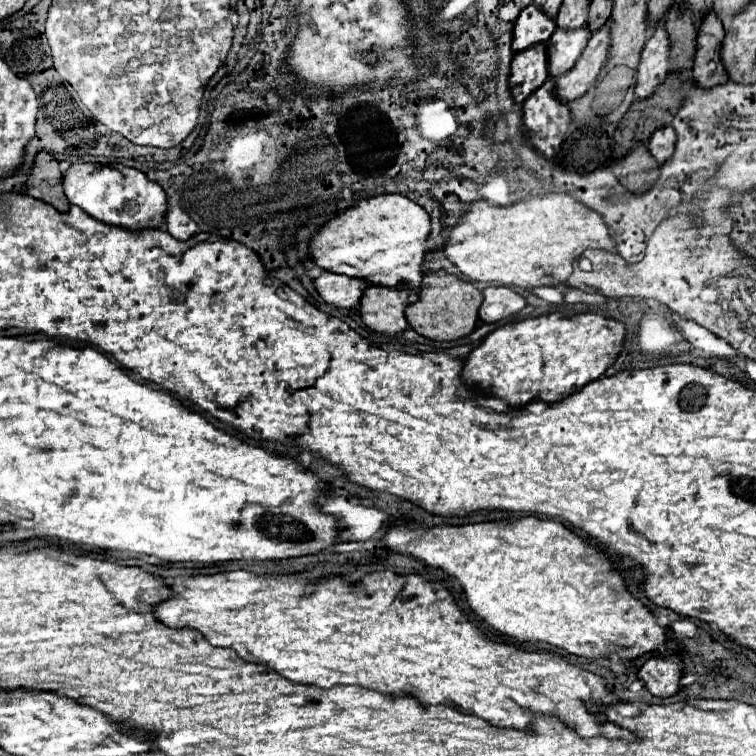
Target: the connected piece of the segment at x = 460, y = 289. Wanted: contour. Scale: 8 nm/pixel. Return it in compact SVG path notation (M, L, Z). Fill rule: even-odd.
M432 272L426 274L420 286L420 300L406 308L406 320L410 328L414 328L420 336L426 336L434 342L452 342L474 332L480 304L482 304L482 292L474 284L464 282L454 274Z

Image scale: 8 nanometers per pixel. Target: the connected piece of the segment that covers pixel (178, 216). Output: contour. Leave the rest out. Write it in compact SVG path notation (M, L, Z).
M170 206L166 212L166 230L178 240L188 240L198 230L198 226L180 206Z

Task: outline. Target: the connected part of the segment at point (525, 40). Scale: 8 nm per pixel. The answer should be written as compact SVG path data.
M530 4L528 8L524 8L514 24L514 34L512 34L512 50L524 50L530 48L534 44L546 42L552 32L556 30L554 20L550 20L550 16L546 16L546 12L538 12L538 8L534 8L534 4Z

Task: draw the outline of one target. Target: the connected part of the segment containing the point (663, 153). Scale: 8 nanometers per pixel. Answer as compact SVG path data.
M664 126L664 128L658 128L652 134L652 138L648 140L648 150L662 164L662 162L666 162L672 156L674 144L676 144L676 132L674 132L674 128L672 126Z

